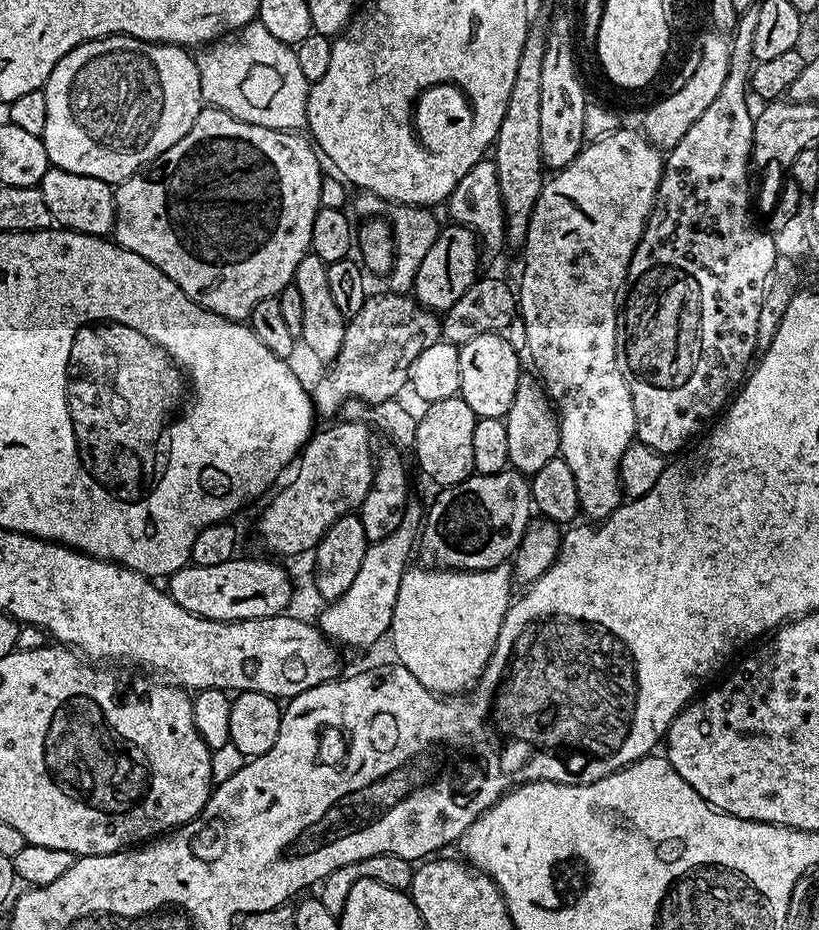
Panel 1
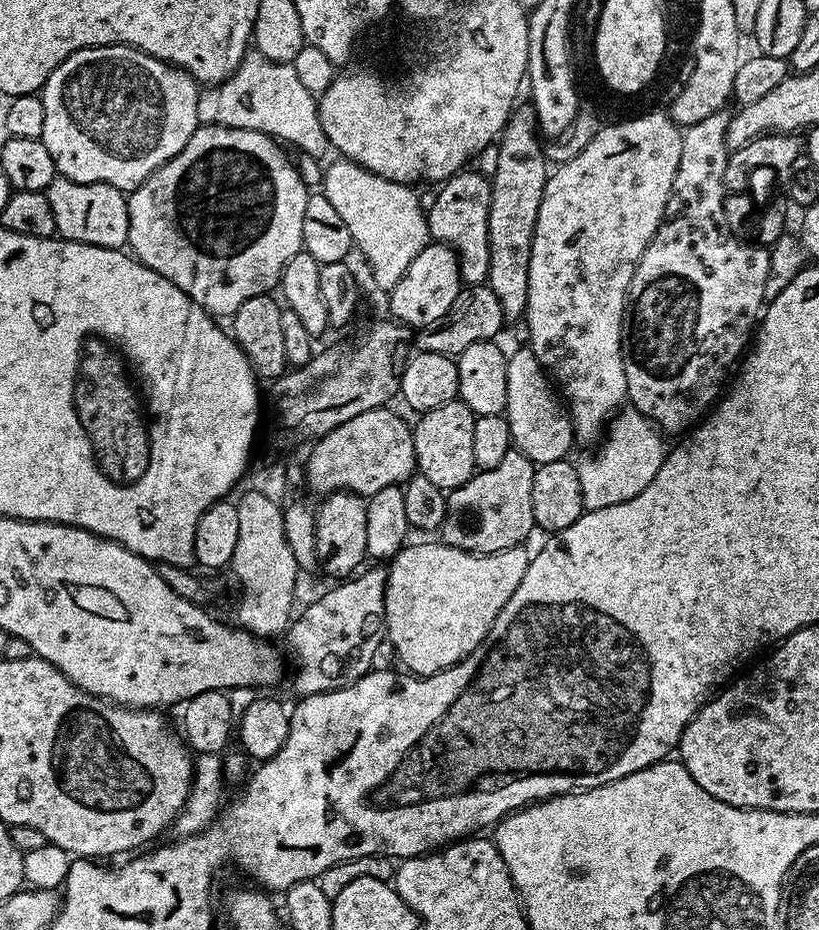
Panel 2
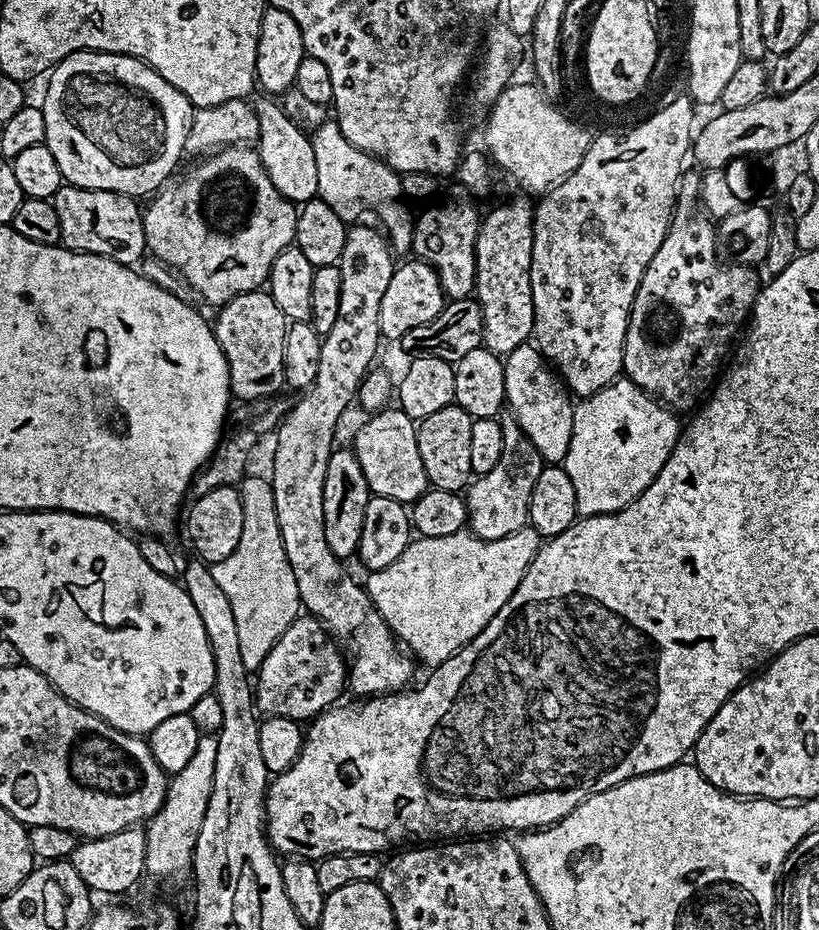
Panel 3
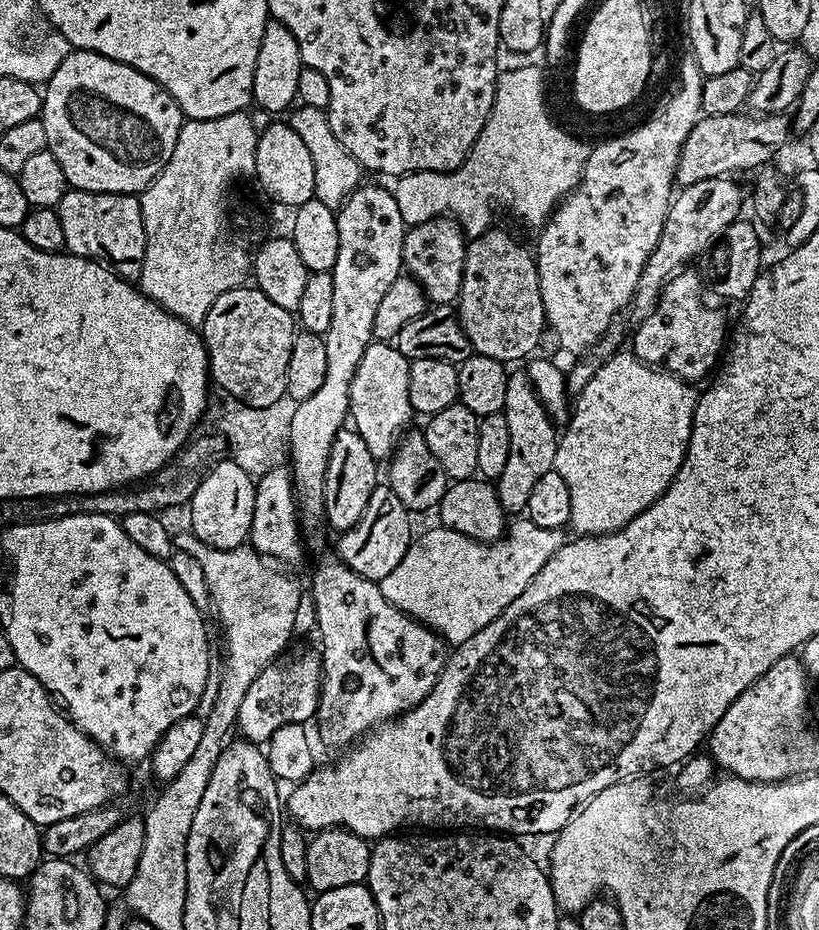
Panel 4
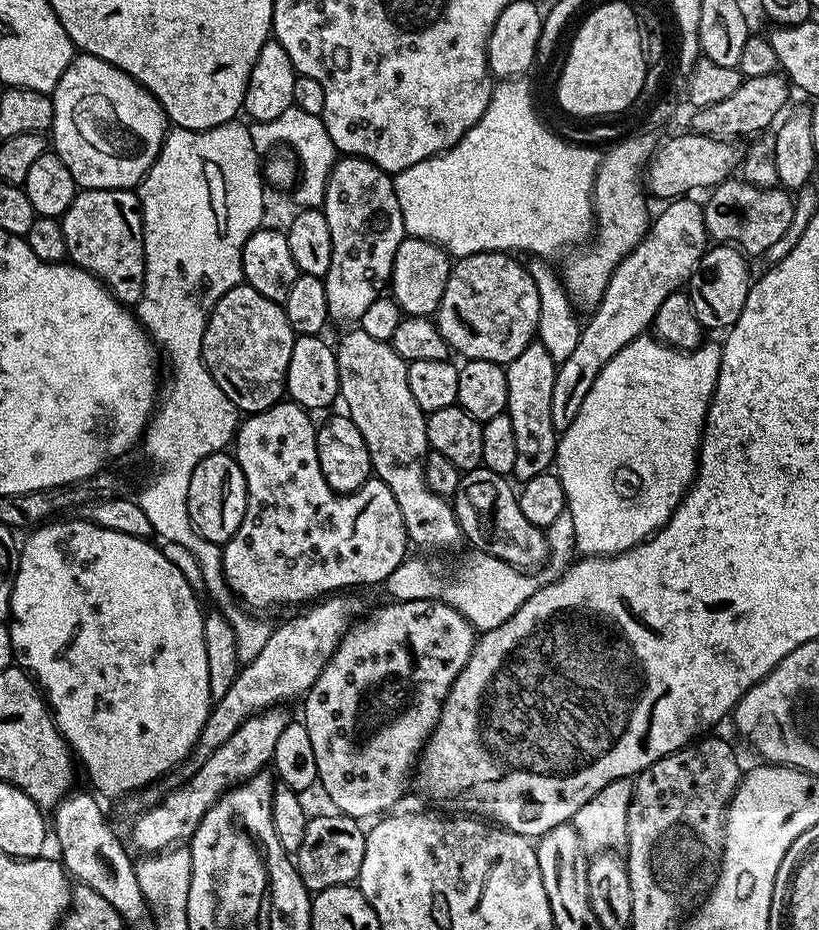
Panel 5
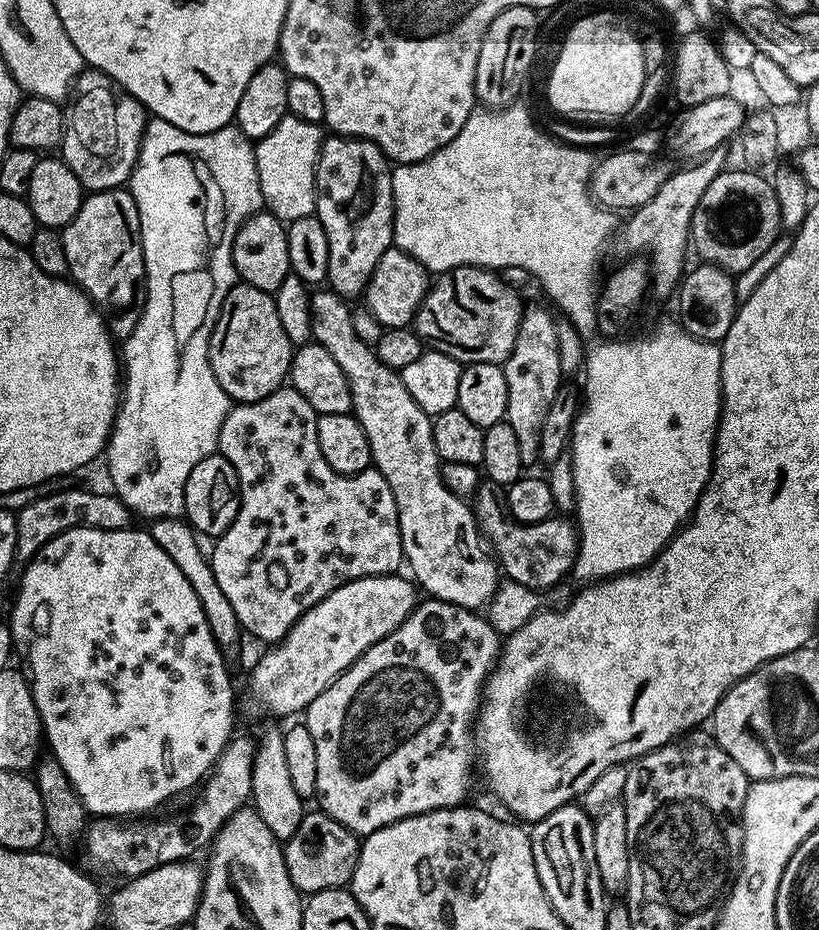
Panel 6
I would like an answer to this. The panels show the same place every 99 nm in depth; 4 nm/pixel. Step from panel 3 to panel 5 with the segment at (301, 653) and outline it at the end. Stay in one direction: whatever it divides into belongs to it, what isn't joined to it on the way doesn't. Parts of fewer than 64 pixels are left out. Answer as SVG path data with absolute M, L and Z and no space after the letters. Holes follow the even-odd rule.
M277 706L242 722L242 726L238 726L238 730L234 730L234 734L230 734L230 738L222 742L222 746L218 746L218 750L214 750L214 754L210 754L206 762L202 762L202 770L198 770L198 774L194 774L190 782L178 786L178 790L169 792L161 804L135 817L131 821L131 847L136 847L140 854L155 854L187 845L194 830L198 830L198 822L202 822L206 810L210 810L210 806L218 802L223 792L243 784L251 776L257 776L271 765L274 746L278 743L282 730L286 730L290 723L290 716L284 711L283 707Z

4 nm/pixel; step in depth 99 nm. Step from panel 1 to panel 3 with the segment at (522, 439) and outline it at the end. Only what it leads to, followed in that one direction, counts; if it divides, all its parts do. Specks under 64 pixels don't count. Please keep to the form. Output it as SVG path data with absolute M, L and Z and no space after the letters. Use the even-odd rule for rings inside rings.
M533 343L523 344L505 355L503 378L506 381L505 401L511 415L519 422L545 463L563 463L573 433L575 403L567 385L544 359Z

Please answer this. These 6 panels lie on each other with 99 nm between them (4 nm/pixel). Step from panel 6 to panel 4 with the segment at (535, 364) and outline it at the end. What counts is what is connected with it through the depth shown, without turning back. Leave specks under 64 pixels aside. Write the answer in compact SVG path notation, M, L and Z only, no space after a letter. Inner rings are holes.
M524 370L513 371L508 377L503 413L510 430L510 459L494 483L500 506L505 513L520 514L527 509L530 493L534 491L538 478L555 469L558 430Z

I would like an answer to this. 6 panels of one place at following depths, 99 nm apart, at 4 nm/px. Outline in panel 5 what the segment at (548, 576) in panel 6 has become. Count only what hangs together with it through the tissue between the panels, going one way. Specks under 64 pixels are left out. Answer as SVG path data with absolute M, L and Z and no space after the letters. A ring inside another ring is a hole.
M486 467L463 473L456 495L450 503L458 518L460 535L476 547L477 553L493 556L520 572L539 573L539 568L549 563L545 529L526 522L520 509L520 498L515 487L511 488L509 477L494 474Z

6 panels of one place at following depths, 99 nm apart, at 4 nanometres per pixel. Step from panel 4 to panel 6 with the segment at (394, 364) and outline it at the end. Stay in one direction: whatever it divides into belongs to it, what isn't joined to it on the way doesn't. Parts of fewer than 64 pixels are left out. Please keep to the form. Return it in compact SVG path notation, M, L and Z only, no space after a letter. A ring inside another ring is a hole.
M313 291L310 295L312 335L315 343L322 345L333 356L334 362L342 366L342 374L346 374L346 382L350 382L352 412L370 442L372 464L376 471L382 474L382 478L386 478L386 486L390 486L390 494L394 494L394 502L398 506L398 526L404 560L412 567L411 575L415 583L423 591L425 588L428 591L425 593L431 599L473 610L483 609L492 603L493 594L502 584L502 569L493 553L492 545L484 539L480 525L476 523L475 511L469 505L467 508L464 505L467 503L461 497L455 496L442 478L442 461L434 446L433 417L424 412L422 406L414 402L414 398L410 398L410 390L406 390L399 371L386 366L386 362L376 357L375 347L362 342L362 338L354 334L353 309L348 308L348 304L349 301L337 292Z

